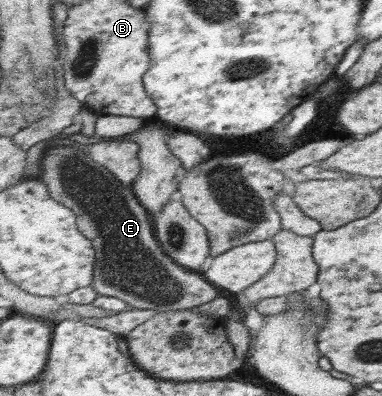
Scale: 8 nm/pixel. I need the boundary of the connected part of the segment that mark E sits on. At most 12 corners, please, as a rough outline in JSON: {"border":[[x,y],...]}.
{"border":[[46,151],[96,249],[99,295],[157,313],[220,290],[164,252],[156,215],[88,151]]}

